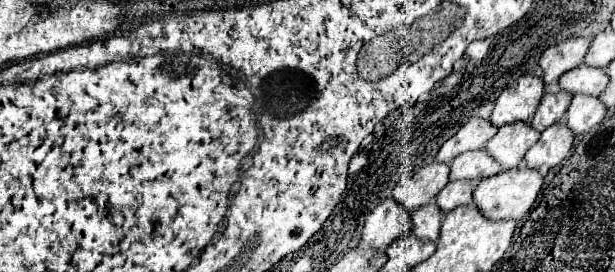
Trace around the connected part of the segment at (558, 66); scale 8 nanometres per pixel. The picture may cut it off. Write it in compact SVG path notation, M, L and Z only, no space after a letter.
M570 38L556 46L546 48L540 56L540 68L542 68L544 82L550 84L558 80L564 72L582 64L588 48L590 48L590 42L586 38Z

